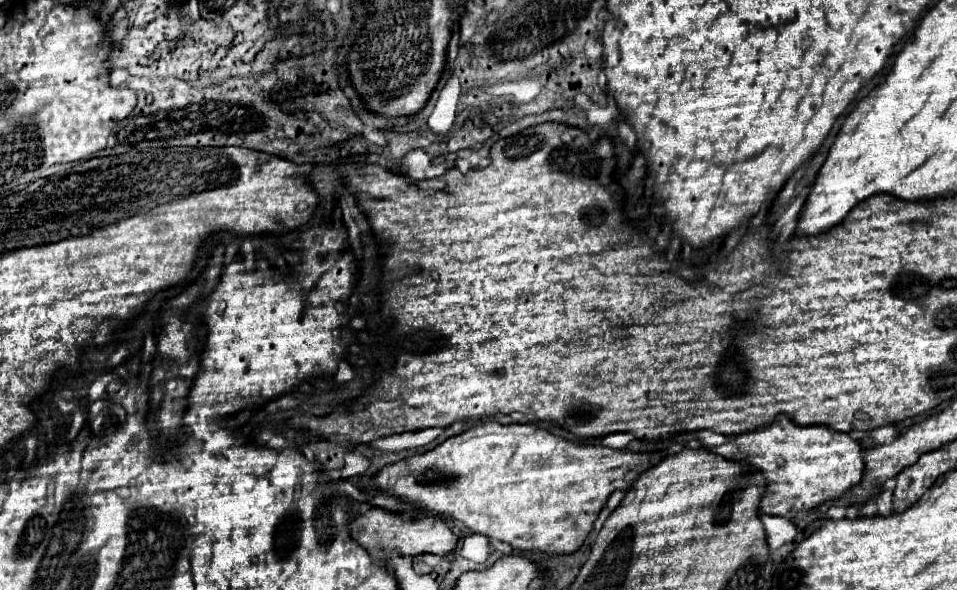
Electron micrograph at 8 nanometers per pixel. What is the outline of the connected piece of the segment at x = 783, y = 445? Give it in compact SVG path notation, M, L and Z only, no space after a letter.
M777 415L765 429L737 435L719 447L711 447L713 453L725 459L747 461L755 469L763 469L767 479L767 493L761 501L761 513L793 519L799 513L809 513L827 501L839 499L857 487L865 473L863 447L851 439L849 433L827 429L827 425L797 425L785 415Z

